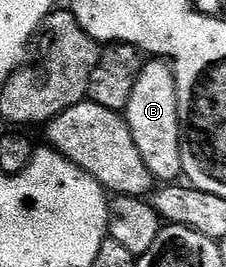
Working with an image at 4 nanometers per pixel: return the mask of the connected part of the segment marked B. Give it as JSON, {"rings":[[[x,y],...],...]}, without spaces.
{"rings":[[[150,58],[143,63],[140,78],[136,78],[136,87],[132,90],[132,98],[128,98],[124,115],[132,138],[136,142],[136,150],[140,150],[140,158],[144,158],[144,166],[148,166],[155,181],[177,181],[183,175],[180,150],[182,131],[178,125],[174,72],[167,61]]]}

